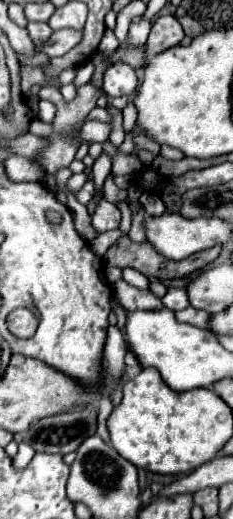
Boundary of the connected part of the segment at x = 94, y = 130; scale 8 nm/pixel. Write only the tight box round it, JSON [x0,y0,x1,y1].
[83,120,113,142]

